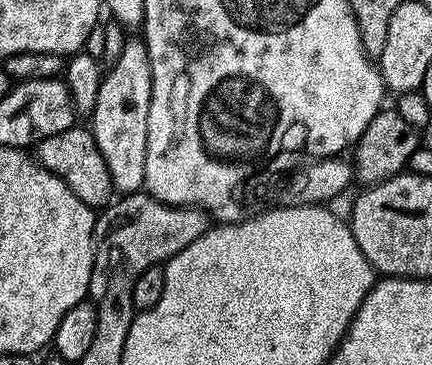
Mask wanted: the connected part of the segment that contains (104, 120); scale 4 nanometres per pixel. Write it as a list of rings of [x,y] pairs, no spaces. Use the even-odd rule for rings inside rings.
[[[125,39],[122,54],[103,73],[97,102],[90,115],[90,127],[98,150],[106,160],[112,187],[117,193],[138,192],[144,188],[146,178],[146,126],[150,123],[150,94],[152,71],[148,48],[143,39]]]

